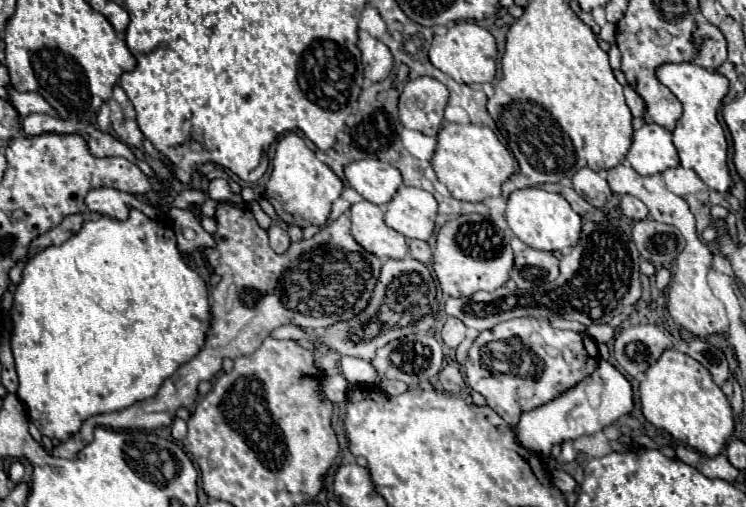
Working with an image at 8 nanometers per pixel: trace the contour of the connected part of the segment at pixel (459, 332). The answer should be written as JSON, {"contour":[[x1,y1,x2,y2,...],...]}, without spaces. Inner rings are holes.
{"contour":[[448,317,448,321,444,323,444,329,442,329,442,339,444,339,444,343,446,343,448,347,456,349,456,347,462,343,464,337,466,337,466,327,464,327,464,323,458,321,456,317]]}

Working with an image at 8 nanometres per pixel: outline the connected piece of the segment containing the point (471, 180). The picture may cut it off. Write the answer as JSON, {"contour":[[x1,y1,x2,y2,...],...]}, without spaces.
{"contour":[[446,123,436,137,436,151,432,159,432,169,442,185,460,199,480,203,486,197,498,197,502,183,515,173,518,164,515,157,504,147,492,129,484,125,458,125]]}

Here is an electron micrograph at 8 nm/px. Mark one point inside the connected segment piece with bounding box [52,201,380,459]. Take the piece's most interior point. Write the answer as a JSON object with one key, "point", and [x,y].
{"point":[329,278]}

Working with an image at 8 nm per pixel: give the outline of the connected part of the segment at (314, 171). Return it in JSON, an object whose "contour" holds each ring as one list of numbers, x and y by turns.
{"contour":[[286,133,278,139,274,161,272,161,272,175,266,183,266,199,274,205,276,213,288,225,318,225,322,227,330,215,332,203,342,193,342,181,334,175,334,171,316,159,314,151,306,147,304,139,296,133]]}

